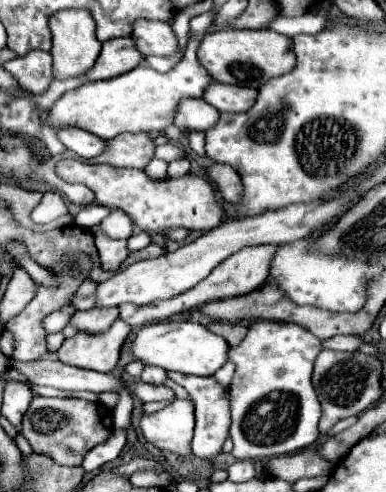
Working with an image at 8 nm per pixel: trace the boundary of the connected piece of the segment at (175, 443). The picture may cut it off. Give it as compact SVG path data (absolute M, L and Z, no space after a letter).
M173 400L159 412L143 414L139 422L143 436L159 450L191 454L191 436L195 426L191 400Z

